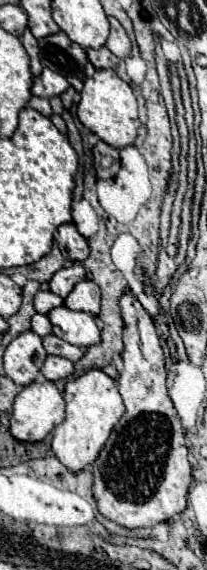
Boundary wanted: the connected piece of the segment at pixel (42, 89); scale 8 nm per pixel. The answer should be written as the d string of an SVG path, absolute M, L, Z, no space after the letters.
M44 67L42 73L32 79L30 91L32 91L32 95L36 95L36 97L50 99L52 95L60 95L62 91L66 91L68 85L70 85L70 83L66 81L66 77L62 77L60 73L50 71L50 69Z

